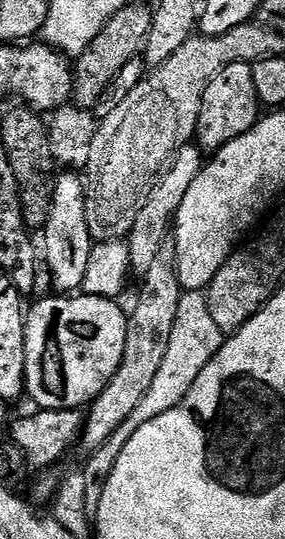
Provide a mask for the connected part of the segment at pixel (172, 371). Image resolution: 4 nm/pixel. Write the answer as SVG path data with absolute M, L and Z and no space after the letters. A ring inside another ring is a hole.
M182 291L179 298L179 310L175 313L175 326L171 329L171 340L167 342L167 354L163 354L163 362L159 365L151 387L147 389L145 397L139 401L139 406L135 406L135 410L130 416L120 424L119 430L115 430L115 434L111 434L111 438L107 442L103 442L103 446L96 448L88 457L89 461L83 465L86 476L85 510L88 515L96 515L99 510L99 502L103 498L107 478L110 476L119 454L123 454L123 446L127 446L127 442L135 434L135 430L139 430L139 426L147 426L147 422L151 422L151 418L159 418L159 414L167 414L167 410L179 406L179 402L183 402L187 390L191 390L195 378L199 378L199 374L203 374L203 366L207 366L207 362L211 362L211 358L215 358L222 343L223 334L219 330L219 326L215 326L215 321L211 319L211 310L207 310L207 298L204 291Z

